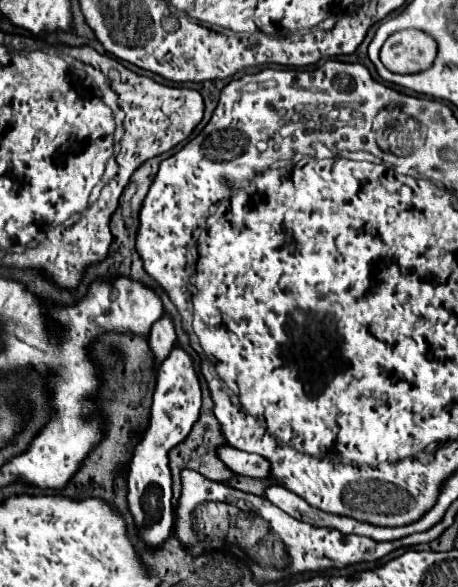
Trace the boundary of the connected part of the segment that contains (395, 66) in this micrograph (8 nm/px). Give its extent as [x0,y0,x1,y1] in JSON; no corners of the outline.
[380,31,436,73]

